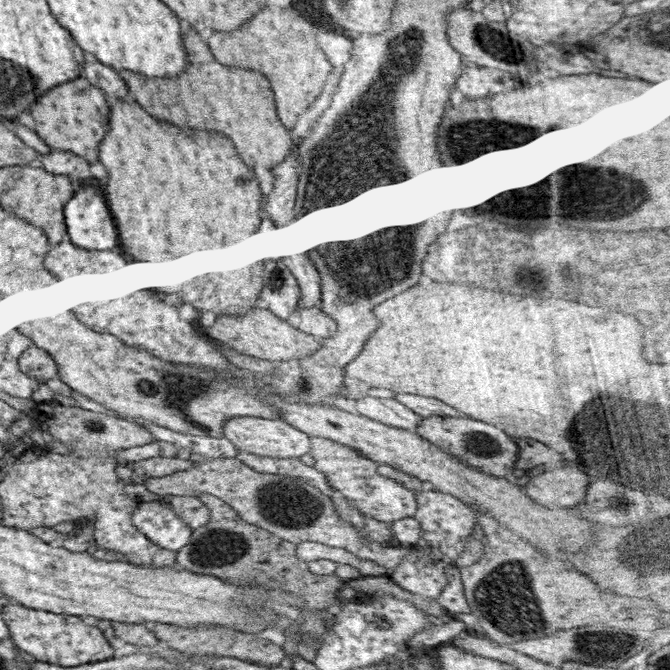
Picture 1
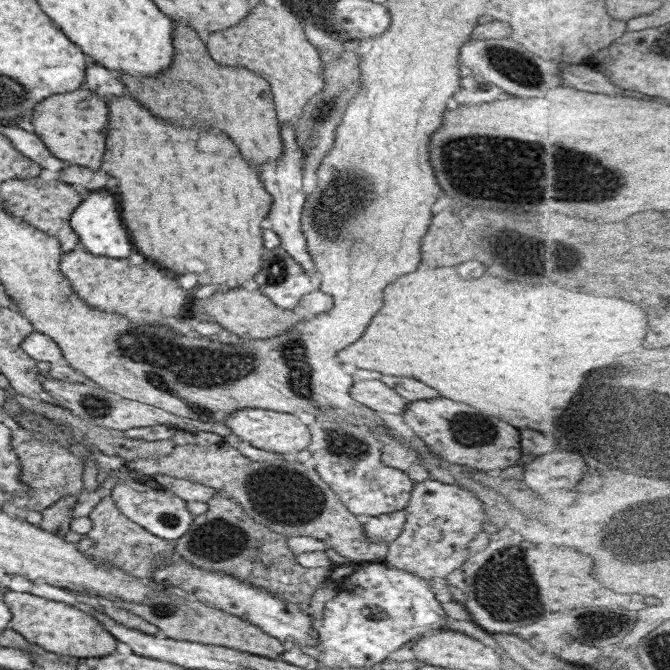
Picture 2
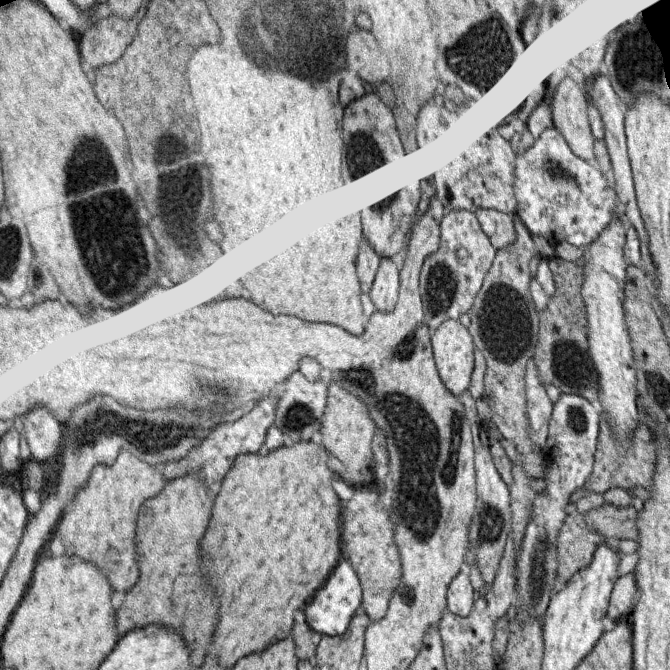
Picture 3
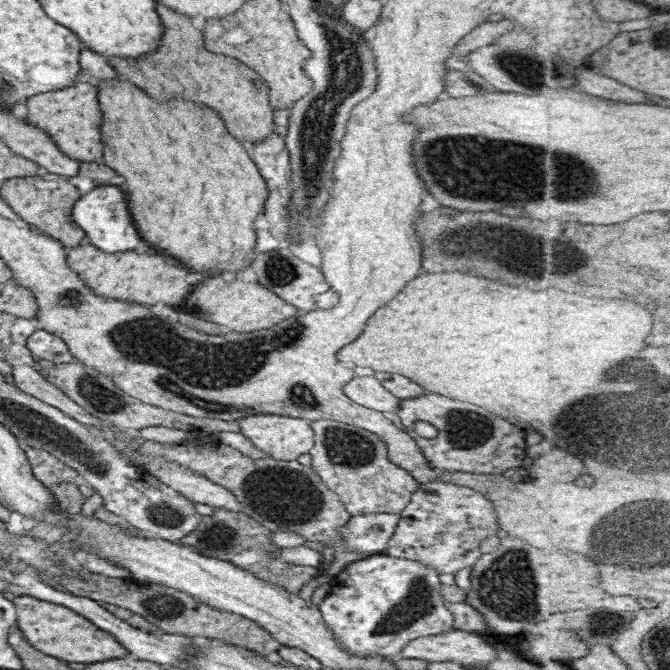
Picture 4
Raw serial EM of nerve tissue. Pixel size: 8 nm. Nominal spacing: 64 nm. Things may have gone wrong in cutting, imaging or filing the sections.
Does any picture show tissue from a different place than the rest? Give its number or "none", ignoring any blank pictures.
none

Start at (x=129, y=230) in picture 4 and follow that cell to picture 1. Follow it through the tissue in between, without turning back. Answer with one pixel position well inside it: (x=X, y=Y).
(x=86, y=219)

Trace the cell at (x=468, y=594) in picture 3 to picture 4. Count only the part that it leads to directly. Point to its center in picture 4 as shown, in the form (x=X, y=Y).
(x=40, y=343)

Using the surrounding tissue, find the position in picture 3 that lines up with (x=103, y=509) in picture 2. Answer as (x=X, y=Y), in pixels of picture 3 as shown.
(x=594, y=483)

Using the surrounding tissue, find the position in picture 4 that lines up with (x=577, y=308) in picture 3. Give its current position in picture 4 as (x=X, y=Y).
(x=265, y=574)

